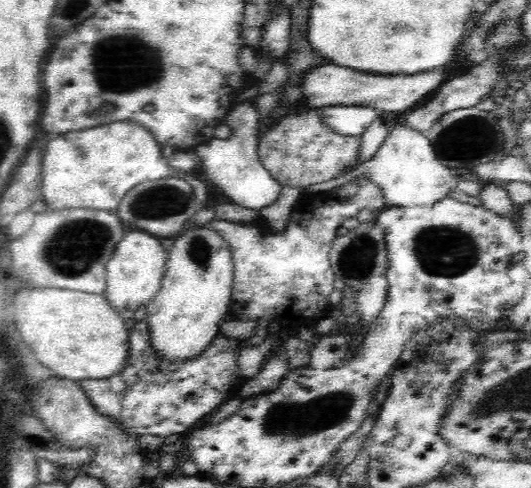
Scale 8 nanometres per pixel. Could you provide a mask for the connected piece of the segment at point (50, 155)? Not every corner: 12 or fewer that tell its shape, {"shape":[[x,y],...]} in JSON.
{"shape":[[137,122],[55,136],[49,210],[117,212],[141,182],[179,174]]}

